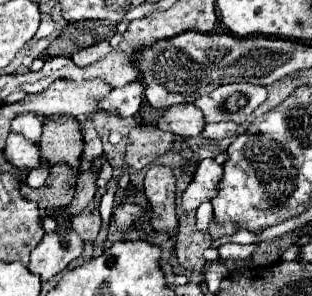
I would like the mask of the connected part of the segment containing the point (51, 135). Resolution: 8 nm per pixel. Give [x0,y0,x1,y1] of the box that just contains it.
[39,116,83,166]

